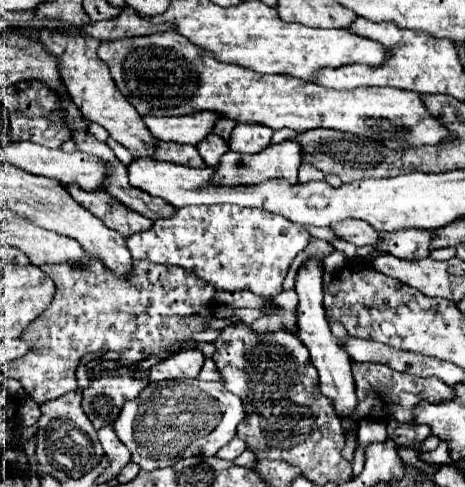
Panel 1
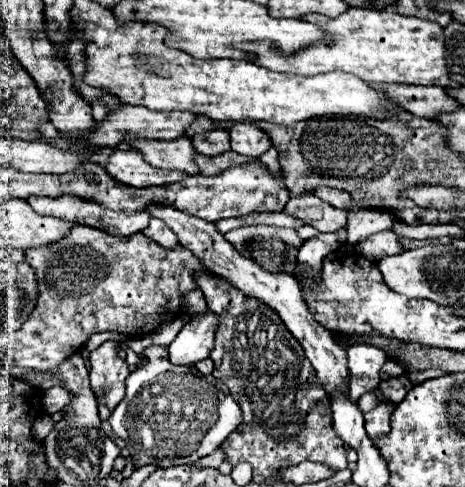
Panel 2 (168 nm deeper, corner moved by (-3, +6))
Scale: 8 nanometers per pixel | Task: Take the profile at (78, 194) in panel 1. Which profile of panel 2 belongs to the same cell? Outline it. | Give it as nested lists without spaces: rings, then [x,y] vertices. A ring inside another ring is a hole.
[[[63,194],[63,196],[57,196],[57,198],[49,198],[49,196],[41,196],[41,198],[29,198],[27,200],[31,204],[31,208],[39,214],[45,214],[45,216],[55,216],[55,218],[63,218],[63,220],[69,220],[73,224],[85,224],[85,226],[93,226],[93,228],[99,228],[107,234],[113,234],[113,236],[131,236],[131,234],[137,234],[141,232],[143,228],[147,228],[149,224],[149,218],[147,212],[133,212],[133,214],[127,214],[127,212],[117,212],[117,210],[111,210],[111,208],[105,208],[103,204],[99,202],[93,202],[93,200],[85,200],[85,198],[79,198],[79,196],[69,196],[69,194]]]

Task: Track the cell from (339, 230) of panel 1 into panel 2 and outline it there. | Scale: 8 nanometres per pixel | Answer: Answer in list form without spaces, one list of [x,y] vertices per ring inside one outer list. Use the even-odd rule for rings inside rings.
[[[303,192],[287,202],[287,214],[301,218],[305,224],[315,226],[319,232],[339,232],[347,226],[347,210],[339,210],[319,200],[315,192]]]

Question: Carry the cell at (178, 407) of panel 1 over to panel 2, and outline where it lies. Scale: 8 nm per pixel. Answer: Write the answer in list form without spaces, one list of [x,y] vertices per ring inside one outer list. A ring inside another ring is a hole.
[[[149,346],[143,356],[147,364],[133,370],[127,378],[127,394],[119,406],[111,412],[109,424],[113,432],[125,442],[135,468],[155,464],[169,468],[171,464],[193,464],[195,460],[217,450],[225,438],[241,424],[241,408],[227,392],[227,386],[213,376],[203,376],[195,366],[175,366],[167,360],[165,346]]]

